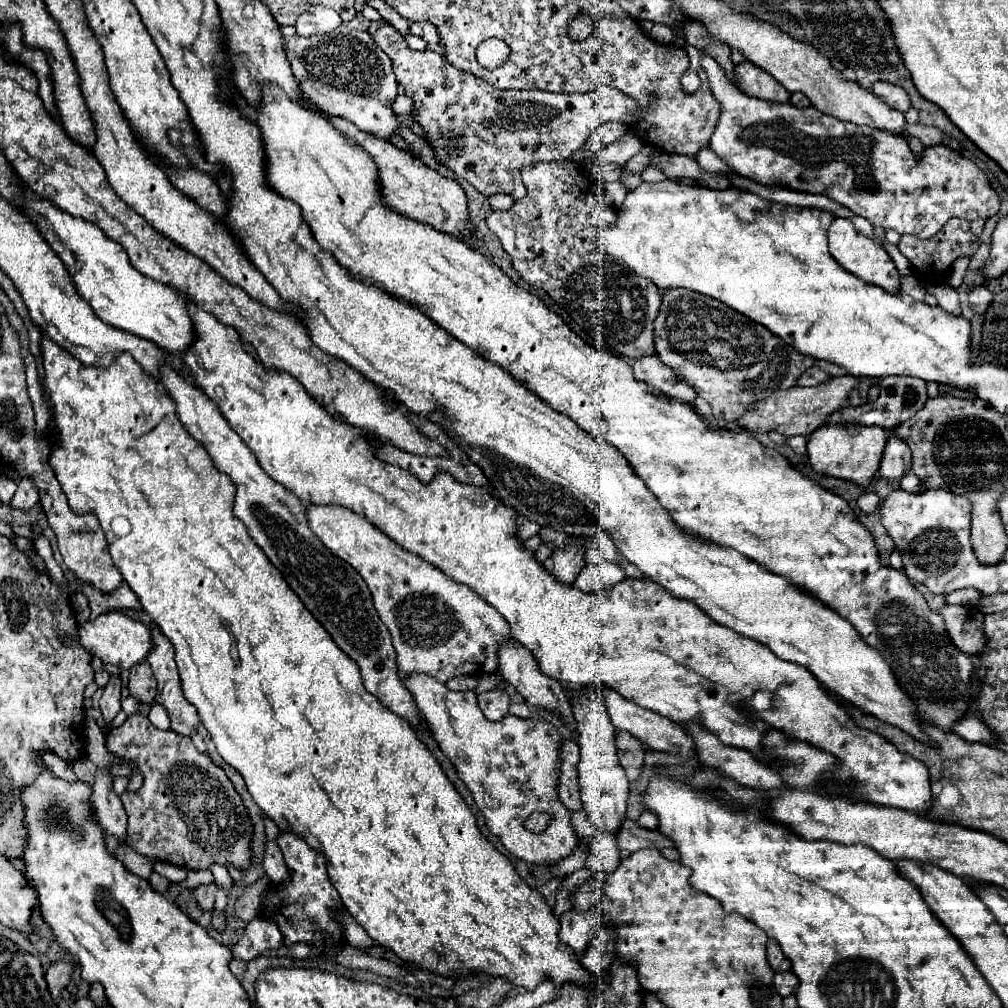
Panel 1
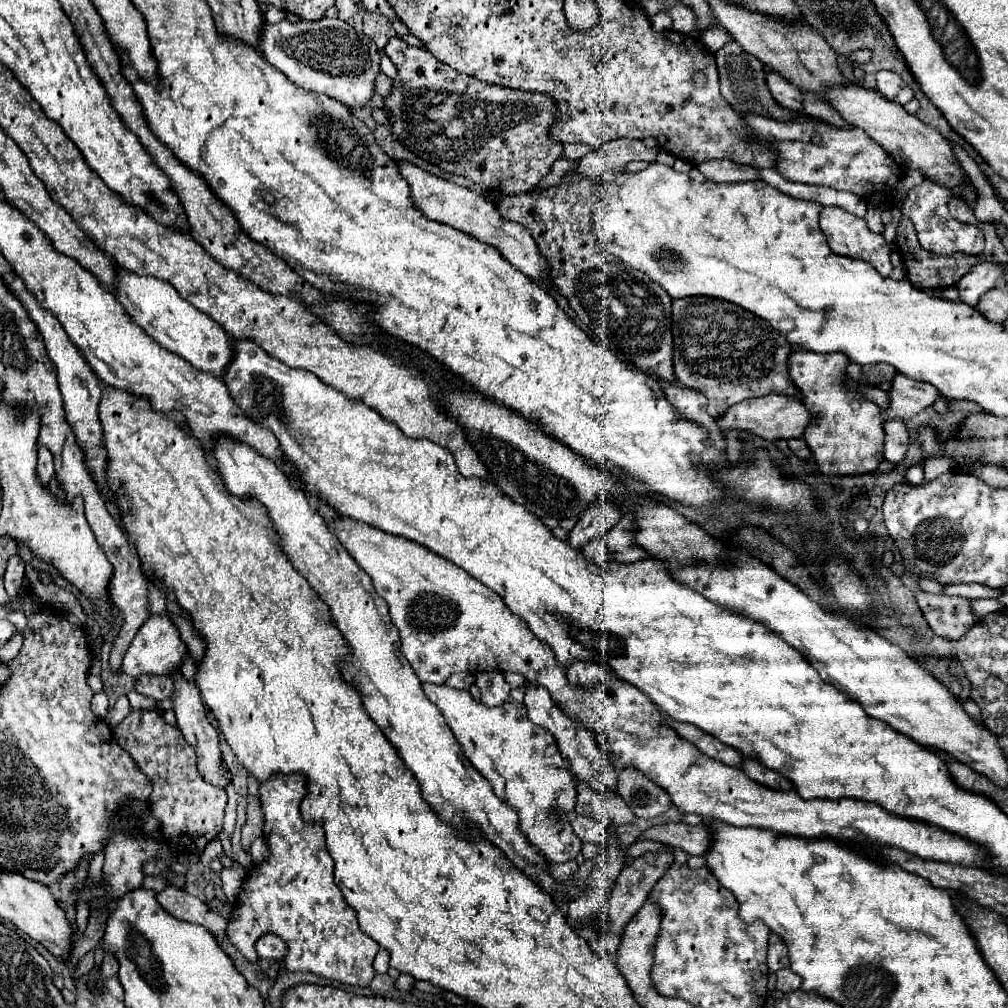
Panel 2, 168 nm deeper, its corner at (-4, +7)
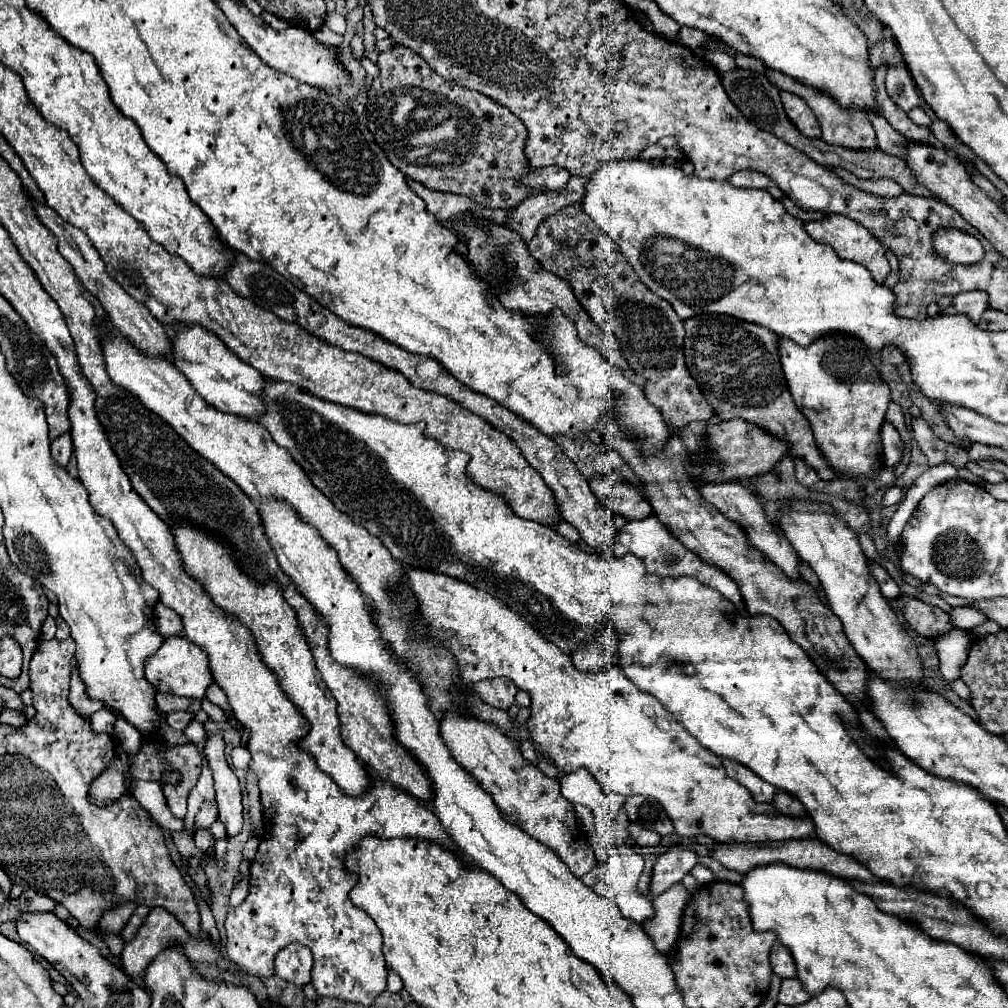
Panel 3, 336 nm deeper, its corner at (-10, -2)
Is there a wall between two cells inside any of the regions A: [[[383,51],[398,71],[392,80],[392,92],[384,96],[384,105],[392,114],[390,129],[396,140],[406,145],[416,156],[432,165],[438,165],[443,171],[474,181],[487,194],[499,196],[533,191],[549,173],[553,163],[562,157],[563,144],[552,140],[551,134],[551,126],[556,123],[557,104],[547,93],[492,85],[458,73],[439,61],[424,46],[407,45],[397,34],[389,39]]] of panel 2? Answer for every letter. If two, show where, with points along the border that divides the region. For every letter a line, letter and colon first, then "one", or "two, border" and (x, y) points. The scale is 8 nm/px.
A: one

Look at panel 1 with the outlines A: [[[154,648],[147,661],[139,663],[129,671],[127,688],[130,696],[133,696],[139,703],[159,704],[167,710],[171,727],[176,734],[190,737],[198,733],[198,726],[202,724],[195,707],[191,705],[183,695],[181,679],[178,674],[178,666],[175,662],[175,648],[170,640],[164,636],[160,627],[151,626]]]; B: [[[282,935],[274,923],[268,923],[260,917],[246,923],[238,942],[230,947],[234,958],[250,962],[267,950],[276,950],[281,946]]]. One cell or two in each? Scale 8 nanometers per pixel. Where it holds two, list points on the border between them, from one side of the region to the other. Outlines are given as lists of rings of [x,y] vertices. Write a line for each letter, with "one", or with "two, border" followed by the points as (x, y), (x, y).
A: two, border (145, 661), (150, 666), (156, 681), (154, 702)
B: one

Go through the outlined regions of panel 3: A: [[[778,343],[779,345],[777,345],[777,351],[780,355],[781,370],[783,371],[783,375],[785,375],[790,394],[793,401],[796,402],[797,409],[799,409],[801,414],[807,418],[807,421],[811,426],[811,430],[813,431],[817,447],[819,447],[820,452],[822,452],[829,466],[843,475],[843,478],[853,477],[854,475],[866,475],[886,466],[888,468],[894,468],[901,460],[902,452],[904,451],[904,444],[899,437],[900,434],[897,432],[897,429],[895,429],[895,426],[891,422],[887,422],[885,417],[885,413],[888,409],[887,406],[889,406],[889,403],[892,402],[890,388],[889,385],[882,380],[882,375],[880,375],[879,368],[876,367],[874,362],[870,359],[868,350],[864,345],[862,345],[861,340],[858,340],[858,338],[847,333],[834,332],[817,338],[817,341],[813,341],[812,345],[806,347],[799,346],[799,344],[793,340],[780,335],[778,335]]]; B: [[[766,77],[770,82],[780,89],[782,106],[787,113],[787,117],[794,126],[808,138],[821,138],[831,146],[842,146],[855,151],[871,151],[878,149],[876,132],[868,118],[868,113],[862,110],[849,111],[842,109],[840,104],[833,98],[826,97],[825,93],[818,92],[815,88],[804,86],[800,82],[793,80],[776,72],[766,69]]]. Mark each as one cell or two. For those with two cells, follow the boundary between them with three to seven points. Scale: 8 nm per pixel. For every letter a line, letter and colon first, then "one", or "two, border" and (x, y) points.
A: two, border (885, 420), (881, 423), (879, 432), (884, 466)
B: two, border (780, 91), (796, 93), (808, 105), (818, 122), (821, 131), (820, 136)

